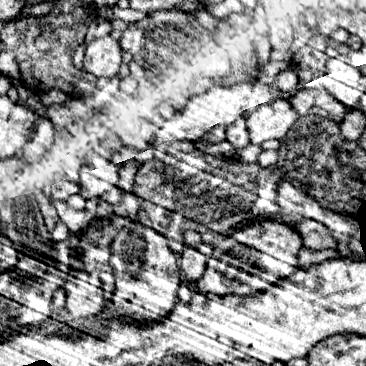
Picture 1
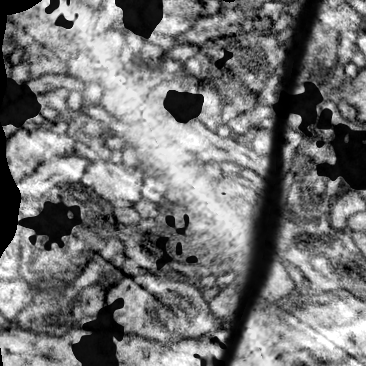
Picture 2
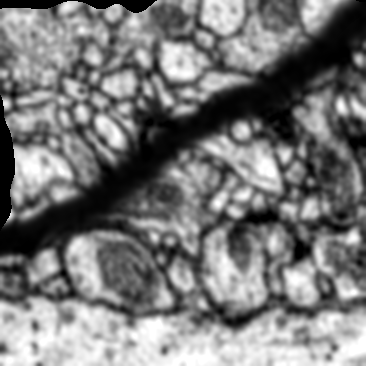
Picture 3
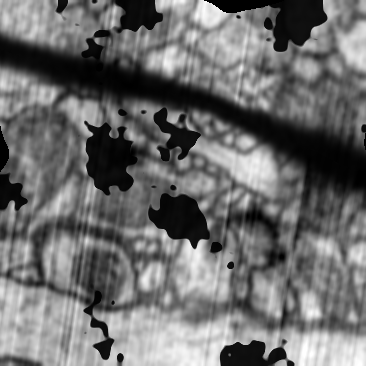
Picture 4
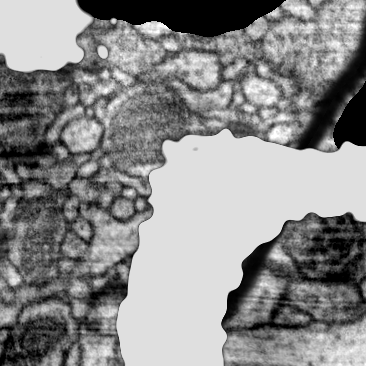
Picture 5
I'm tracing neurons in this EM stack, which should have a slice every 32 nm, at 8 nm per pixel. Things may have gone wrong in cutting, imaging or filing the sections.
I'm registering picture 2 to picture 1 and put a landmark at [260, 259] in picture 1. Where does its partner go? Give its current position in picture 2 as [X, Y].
[150, 312]

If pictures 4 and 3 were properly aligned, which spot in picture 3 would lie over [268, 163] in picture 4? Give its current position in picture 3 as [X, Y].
[272, 162]

